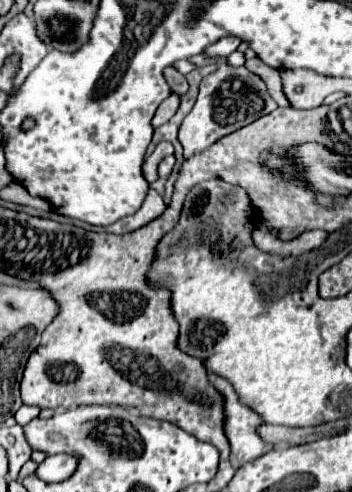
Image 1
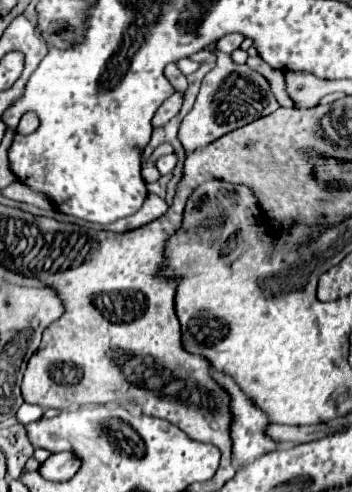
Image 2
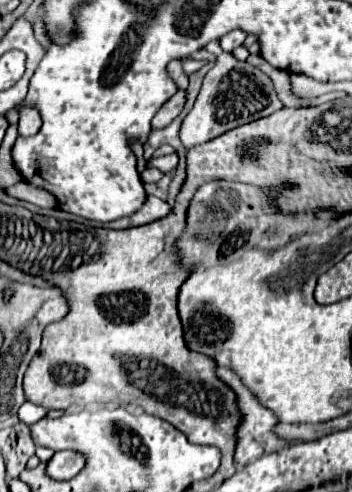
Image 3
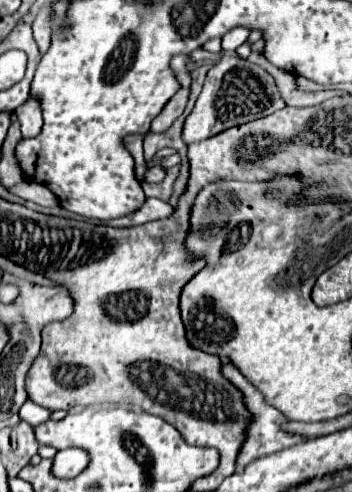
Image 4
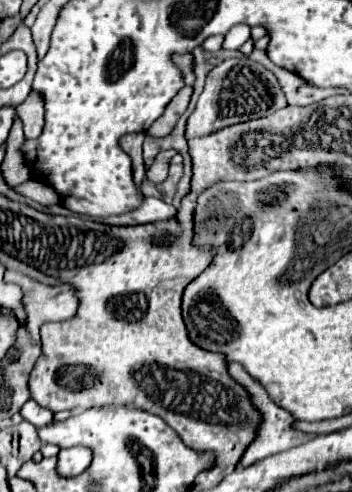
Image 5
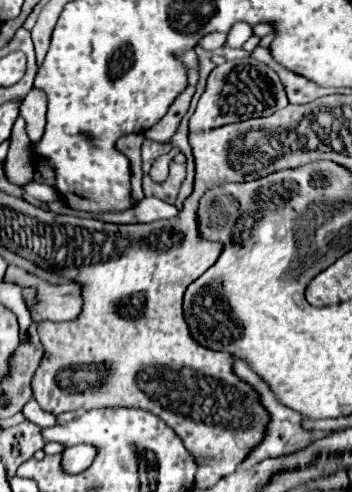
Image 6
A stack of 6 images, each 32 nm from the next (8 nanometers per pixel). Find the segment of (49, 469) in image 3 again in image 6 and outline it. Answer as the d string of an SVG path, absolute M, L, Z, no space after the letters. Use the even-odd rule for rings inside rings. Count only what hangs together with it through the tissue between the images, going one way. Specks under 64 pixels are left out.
M88 444L70 446L70 448L66 448L62 452L60 466L62 466L62 470L66 474L80 474L80 472L84 472L92 464L94 456L96 456L96 448L92 448Z

